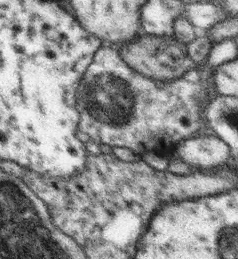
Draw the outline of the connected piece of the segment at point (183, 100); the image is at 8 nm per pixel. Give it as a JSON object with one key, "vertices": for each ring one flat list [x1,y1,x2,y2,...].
{"vertices":[[103,45,96,53,94,57,94,63,87,69,85,76,81,81,81,88,78,92,77,106,78,111,81,113,81,123,80,130,84,133,87,133,92,137,93,141,98,143,108,144,111,147,125,147,131,150,135,155,141,153,144,155,146,152,154,152,160,153,162,156,168,156,175,153,177,145,188,138,195,138,200,135,200,131,207,126,207,121,205,120,205,116,203,115,203,109,205,108,206,97,208,97,208,93,205,92,205,89,202,88,202,79,200,79,200,75,197,70,188,70,183,76,179,78,168,80,167,82,157,82,154,78,149,78,145,76,143,73,138,73,138,70,135,70,132,66,129,66,129,63,122,58,122,54,119,53,118,48]]}

